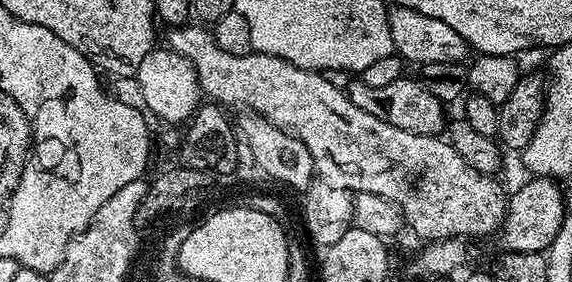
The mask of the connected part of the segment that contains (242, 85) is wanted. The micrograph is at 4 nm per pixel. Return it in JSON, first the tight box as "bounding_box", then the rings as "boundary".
{"bounding_box":[165,23,508,242],"boundary":[[[187,23],[181,27],[174,27],[169,30],[165,44],[174,52],[188,58],[192,67],[195,68],[198,76],[199,87],[201,92],[205,94],[211,102],[217,103],[222,107],[231,107],[230,105],[239,105],[239,110],[249,110],[251,113],[257,113],[259,117],[268,119],[276,127],[280,127],[286,133],[290,133],[300,143],[304,143],[304,147],[308,147],[308,155],[314,160],[315,174],[320,178],[321,184],[330,185],[332,188],[342,188],[350,191],[351,194],[362,192],[371,192],[372,195],[382,196],[390,201],[402,214],[402,220],[410,227],[411,231],[418,237],[423,237],[423,242],[441,241],[443,239],[471,239],[470,237],[486,237],[489,233],[497,234],[502,228],[502,221],[506,218],[506,207],[508,204],[507,194],[502,194],[500,186],[494,182],[495,178],[488,173],[476,171],[476,167],[468,167],[468,163],[464,163],[464,159],[460,159],[460,155],[456,155],[456,151],[451,147],[449,140],[443,139],[441,136],[435,135],[425,137],[424,135],[416,135],[412,131],[400,131],[400,127],[392,127],[392,123],[384,123],[384,119],[376,119],[376,115],[368,115],[368,111],[360,111],[360,107],[356,107],[356,103],[352,103],[349,96],[345,92],[342,93],[329,81],[329,76],[323,75],[321,72],[312,69],[301,69],[292,63],[288,63],[279,57],[273,57],[267,53],[255,53],[251,51],[244,55],[230,55],[226,51],[222,51],[216,45],[213,35],[209,28],[203,27],[198,23]]]}

